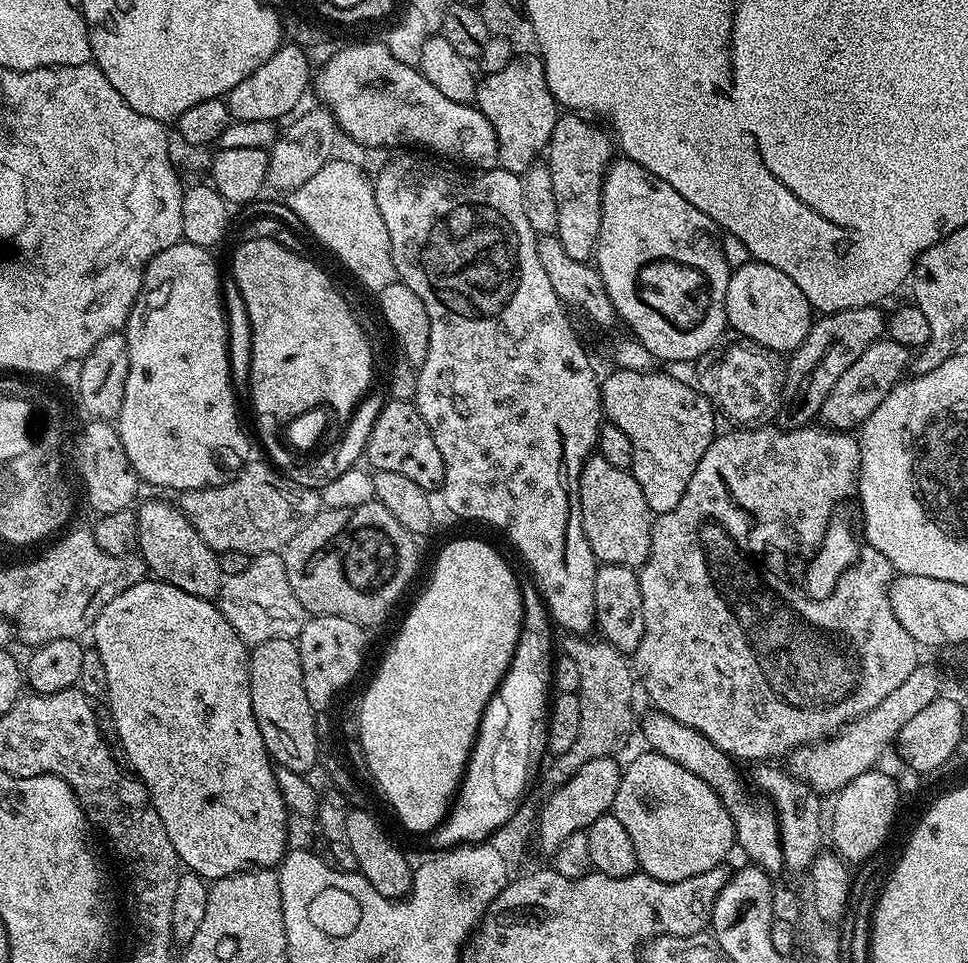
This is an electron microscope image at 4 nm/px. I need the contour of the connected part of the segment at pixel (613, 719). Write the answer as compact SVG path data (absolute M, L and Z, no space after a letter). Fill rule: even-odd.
M572 634L562 649L563 655L571 658L578 665L580 679L580 705L582 719L578 738L566 750L566 754L555 757L548 769L545 767L544 780L549 789L558 788L571 776L578 774L586 762L594 758L615 757L616 751L632 736L632 684L634 688L634 668L629 657L619 652L609 640L595 638L588 640L587 635Z

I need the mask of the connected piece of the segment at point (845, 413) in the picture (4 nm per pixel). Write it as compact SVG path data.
M881 338L875 340L870 346L866 346L866 350L862 350L862 355L858 357L858 362L852 363L842 373L842 378L838 378L838 382L834 382L834 390L830 390L830 394L826 394L826 402L822 402L820 407L819 419L823 421L829 428L837 430L856 430L863 425L866 418L870 418L870 414L874 414L874 410L878 410L878 406L882 406L882 402L890 394L890 390L894 390L901 380L905 379L908 363L912 360L913 353L906 346L899 345L898 342L889 338Z

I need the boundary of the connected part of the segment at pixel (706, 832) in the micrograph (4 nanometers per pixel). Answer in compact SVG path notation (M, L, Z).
M644 750L641 756L636 756L628 765L626 763L623 765L618 782L618 794L614 794L611 815L616 816L618 822L622 822L622 826L626 826L626 834L630 834L630 842L634 842L634 854L639 871L658 878L662 882L682 882L682 878L694 878L694 874L706 874L706 870L719 868L725 863L724 859L731 854L732 848L734 852L737 847L734 822L714 789L706 782L702 782L702 778L698 778L698 774L690 774L690 770L686 770L686 766L678 766L678 762L670 762L670 758L651 750Z

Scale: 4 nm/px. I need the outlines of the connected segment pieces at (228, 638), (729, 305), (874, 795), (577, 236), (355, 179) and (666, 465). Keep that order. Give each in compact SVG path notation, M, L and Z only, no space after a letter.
M149 578L130 586L125 592L118 594L118 598L110 601L98 614L96 623L90 629L90 636L96 639L96 652L100 655L101 666L104 667L104 680L108 683L108 704L112 707L116 736L132 763L131 771L148 787L148 797L152 800L158 818L162 818L162 826L166 826L166 834L181 865L187 871L198 873L208 882L232 876L235 872L250 872L254 868L275 869L284 859L286 847L289 845L287 833L290 813L282 802L274 761L262 742L258 722L252 713L248 677L249 645L240 639L230 622L226 622L219 607L211 600L203 600L194 594L186 594L186 590L178 590L178 586Z
M749 262L739 265L728 277L726 306L728 324L745 340L758 342L773 354L791 354L803 342L814 323L812 303L774 266Z
M869 770L858 774L846 786L835 793L832 804L832 844L837 856L847 860L849 865L860 866L863 860L877 855L885 847L885 837L893 831L896 792L901 788L897 781L892 781L884 772Z
M572 110L557 115L546 149L546 163L554 186L554 206L558 206L558 226L554 235L560 239L562 250L566 250L570 258L591 261L600 233L602 186L608 165L614 159L614 140L607 131L604 133L595 128L588 120L591 119Z
M332 158L314 178L307 179L287 197L292 212L365 284L379 294L397 279L390 250L386 222L378 214L378 202L372 193L373 181L348 160Z
M616 368L600 385L600 407L607 423L618 426L634 446L631 473L642 486L642 498L653 514L669 512L682 502L686 486L702 462L702 454L718 435L718 413L691 383L683 384L664 372Z

